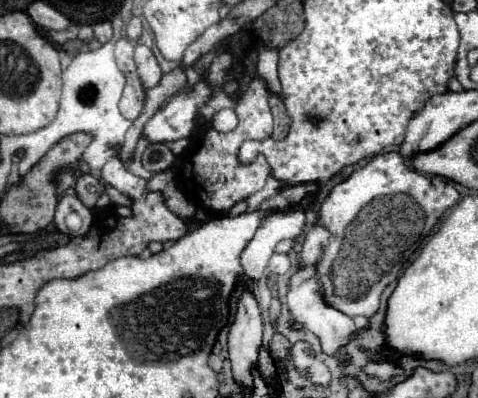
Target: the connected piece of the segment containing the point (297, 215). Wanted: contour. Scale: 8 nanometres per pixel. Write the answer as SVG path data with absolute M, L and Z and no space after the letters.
M292 205L290 209L284 211L266 213L252 241L240 255L240 265L244 269L246 279L258 281L264 275L264 269L274 253L276 243L282 239L294 239L302 231L304 231L304 211L298 209L298 205Z

